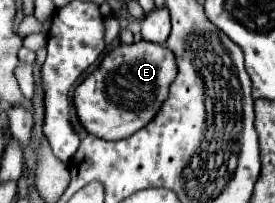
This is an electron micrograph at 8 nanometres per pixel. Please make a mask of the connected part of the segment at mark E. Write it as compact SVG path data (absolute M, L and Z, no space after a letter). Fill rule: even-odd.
M148 41L118 45L74 91L74 109L80 125L90 135L106 141L134 135L158 113L176 73L176 59L164 45L152 45Z

